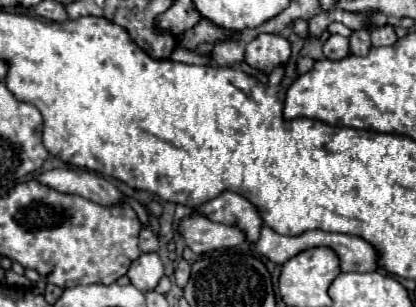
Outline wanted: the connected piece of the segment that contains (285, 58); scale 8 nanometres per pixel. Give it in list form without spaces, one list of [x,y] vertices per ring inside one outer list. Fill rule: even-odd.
[[[259,34],[253,42],[247,44],[245,62],[269,76],[273,68],[287,64],[291,58],[289,42],[279,34]]]

